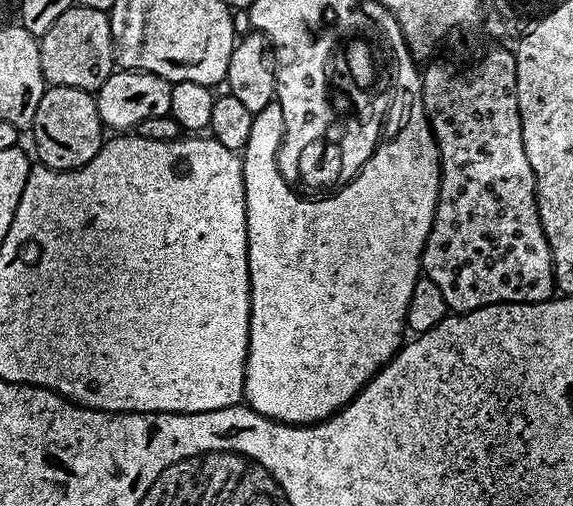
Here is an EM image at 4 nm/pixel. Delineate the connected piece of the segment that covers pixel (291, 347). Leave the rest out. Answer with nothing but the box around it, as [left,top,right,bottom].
[240,100,439,426]

